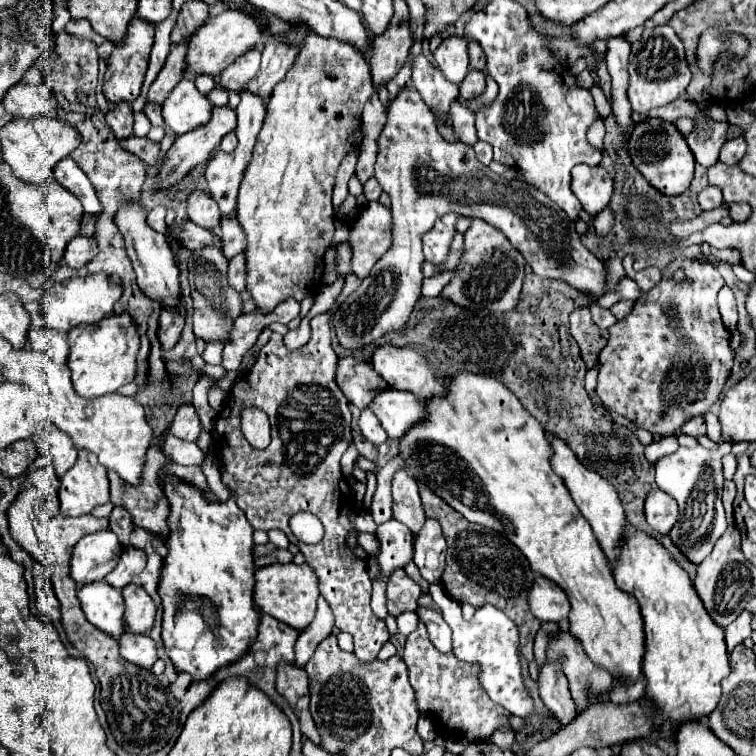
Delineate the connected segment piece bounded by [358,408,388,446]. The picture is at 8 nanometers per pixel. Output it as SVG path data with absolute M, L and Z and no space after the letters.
M362 410L362 416L360 416L360 430L362 430L362 434L364 434L364 438L368 440L368 442L372 442L374 446L380 446L388 436L386 436L386 432L384 432L384 428L380 426L380 420L374 416L374 412L372 410Z

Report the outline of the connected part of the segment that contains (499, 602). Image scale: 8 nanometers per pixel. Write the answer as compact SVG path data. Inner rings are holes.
M420 484L420 496L426 516L436 518L442 524L444 538L448 542L446 550L446 568L442 574L444 590L450 598L456 602L472 604L474 608L480 608L484 604L492 604L498 610L502 610L512 622L516 622L520 632L520 654L532 662L532 644L534 636L540 628L540 620L536 620L528 608L528 592L534 584L534 574L530 570L528 560L524 554L502 534L464 520L456 510L452 510L444 500L440 500L436 494L432 494L424 484Z

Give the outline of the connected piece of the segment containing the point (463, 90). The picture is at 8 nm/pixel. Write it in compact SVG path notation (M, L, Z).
M470 70L468 76L464 78L464 82L460 84L460 96L464 100L474 100L484 92L484 86L486 86L484 84L484 72Z

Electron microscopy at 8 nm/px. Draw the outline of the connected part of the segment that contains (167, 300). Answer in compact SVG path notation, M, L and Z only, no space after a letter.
M132 202L124 204L118 210L118 214L116 214L116 226L124 234L128 258L132 260L132 266L134 266L136 276L138 276L138 288L150 300L158 302L162 308L180 312L186 306L186 302L184 302L184 296L182 296L182 290L180 290L180 270L178 270L178 264L174 260L174 254L172 254L172 250L168 246L166 236L160 234L160 232L156 232L156 230L152 230L146 224L144 206L132 204Z

